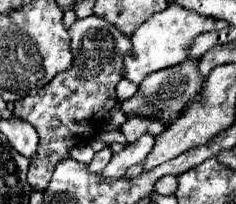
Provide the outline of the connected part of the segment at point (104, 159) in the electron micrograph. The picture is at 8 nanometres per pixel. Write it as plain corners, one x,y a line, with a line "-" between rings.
104,147
102,151
98,151
98,153
94,155
94,159
92,159
92,163
88,165
88,169
90,169
92,173
100,173
100,171
102,171
102,169
108,165
110,157
112,157
112,151
110,151
110,147

